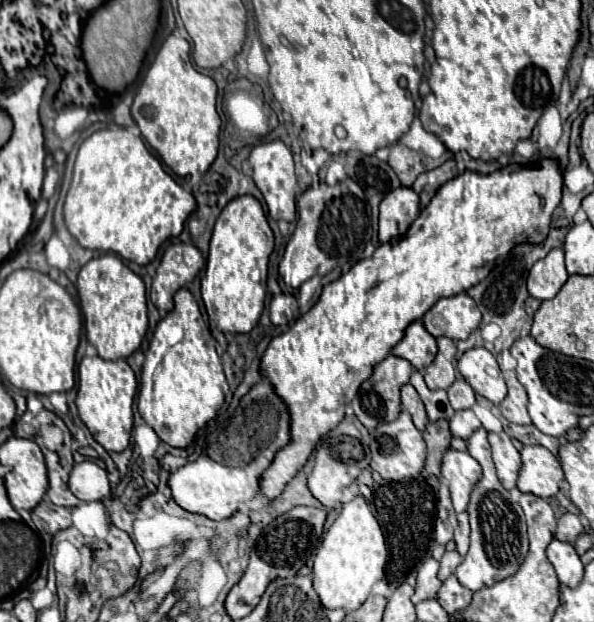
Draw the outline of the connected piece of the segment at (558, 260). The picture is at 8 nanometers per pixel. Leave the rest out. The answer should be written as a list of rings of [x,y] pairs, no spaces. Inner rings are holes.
[[[561,247],[551,249],[547,257],[537,261],[529,273],[529,279],[527,279],[529,295],[539,301],[553,299],[559,293],[559,289],[565,285],[567,277],[569,273],[565,269],[563,249]]]

